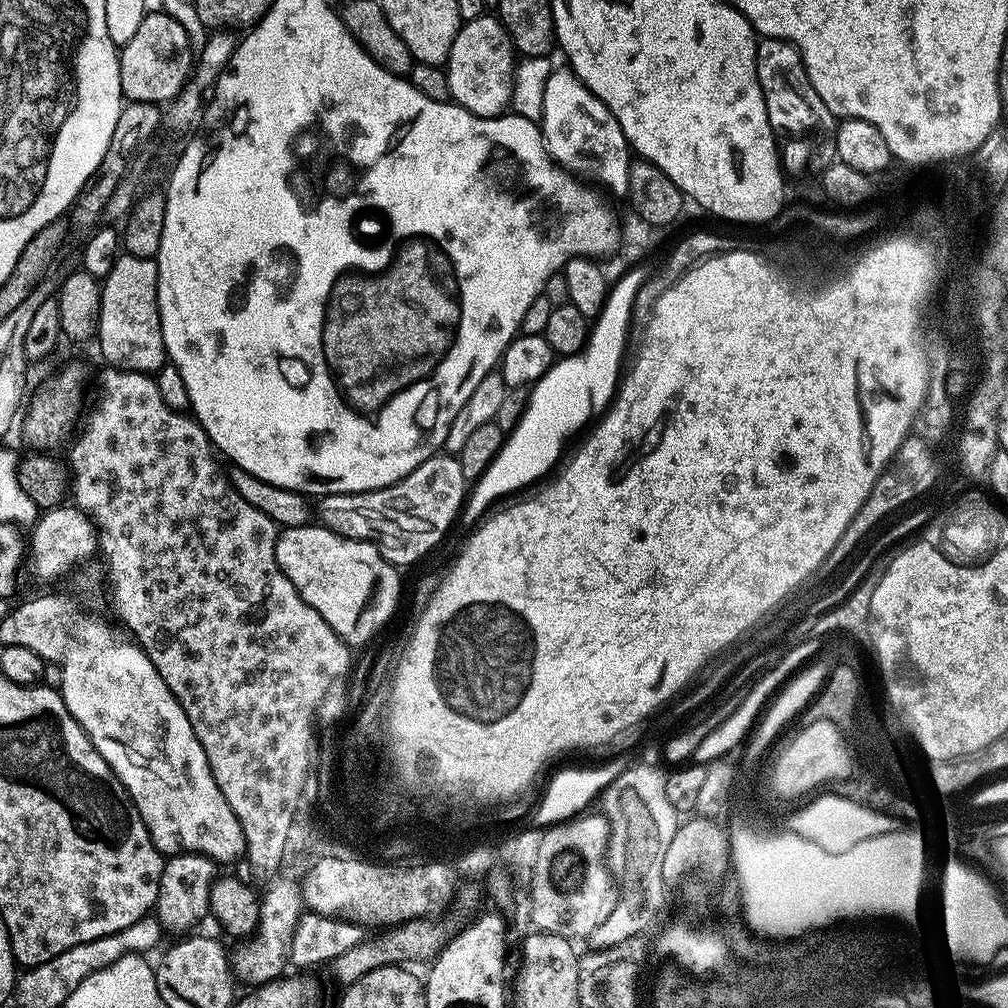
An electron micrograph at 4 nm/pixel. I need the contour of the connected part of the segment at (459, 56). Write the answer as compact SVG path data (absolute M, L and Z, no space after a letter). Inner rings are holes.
M485 14L463 21L446 61L452 100L475 116L507 113L512 102L512 79L517 63L518 53L512 47L508 31L495 15Z

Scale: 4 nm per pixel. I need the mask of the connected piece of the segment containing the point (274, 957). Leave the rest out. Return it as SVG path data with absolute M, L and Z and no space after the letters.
M277 879L275 882L272 882L272 883L277 882L277 884L270 885L269 888L265 890L265 892L262 892L262 911L260 913L260 922L256 931L253 932L251 936L247 937L247 939L245 939L243 942L237 943L240 945L237 946L236 953L234 951L231 953L230 963L232 965L232 970L233 970L235 979L239 981L239 983L241 980L241 982L244 984L252 984L248 986L259 986L262 984L273 983L281 979L281 977L285 975L284 964L287 965L289 963L289 940L292 938L292 935L295 932L295 926L298 923L300 915L302 913L302 903L301 903L301 892L299 890L299 887L297 887L295 883L292 885L291 882L288 880L280 880L280 881L279 880L280 879Z

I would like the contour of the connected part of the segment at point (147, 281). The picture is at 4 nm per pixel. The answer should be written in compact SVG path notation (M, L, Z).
M117 255L110 274L103 277L100 285L99 340L105 365L127 372L156 374L166 364L155 259Z

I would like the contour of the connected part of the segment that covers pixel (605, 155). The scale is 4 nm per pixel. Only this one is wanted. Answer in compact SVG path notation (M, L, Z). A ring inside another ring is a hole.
M567 66L553 67L550 78L546 78L546 102L544 103L542 131L548 153L561 168L567 168L569 172L580 178L587 178L589 181L597 180L597 182L592 182L597 185L605 184L612 192L627 193L630 149L628 139L622 134L622 126L618 126L614 114L610 114L608 107Z

